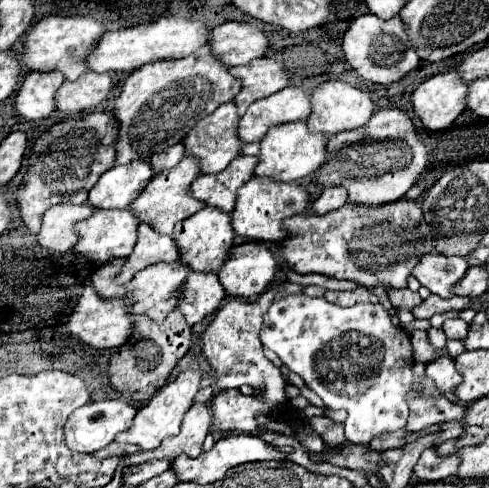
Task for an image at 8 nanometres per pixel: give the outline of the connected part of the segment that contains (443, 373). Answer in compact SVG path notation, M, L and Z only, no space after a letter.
M442 355L442 357L434 359L432 363L428 363L426 365L426 375L442 391L452 391L452 387L456 387L460 383L460 375L454 369L454 359L448 357L448 355Z

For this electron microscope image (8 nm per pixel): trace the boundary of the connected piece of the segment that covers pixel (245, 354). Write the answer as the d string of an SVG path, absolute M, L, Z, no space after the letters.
M260 295L260 299L254 301L240 301L232 299L224 305L220 305L216 317L210 321L206 331L200 339L200 353L210 363L210 367L216 373L216 385L218 389L234 389L246 385L260 387L264 385L264 393L256 395L262 401L274 403L282 407L286 403L284 395L284 379L280 375L280 369L274 367L262 353L262 343L258 339L260 327L262 327L262 315L270 307L268 295Z

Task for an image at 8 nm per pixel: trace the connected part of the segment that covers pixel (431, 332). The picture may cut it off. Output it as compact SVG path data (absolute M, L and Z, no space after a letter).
M430 327L427 330L427 335L435 351L442 350L445 347L447 337L441 328Z

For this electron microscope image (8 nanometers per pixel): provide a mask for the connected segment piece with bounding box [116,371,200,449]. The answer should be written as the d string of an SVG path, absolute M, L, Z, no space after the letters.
M186 371L186 373L178 375L176 381L166 383L162 389L158 389L154 393L154 397L144 407L140 407L132 427L128 431L124 431L124 435L116 435L116 441L134 443L140 449L156 449L162 443L162 439L176 435L180 431L180 423L182 423L184 413L192 407L192 397L198 391L198 383L200 383L200 375L194 371Z

